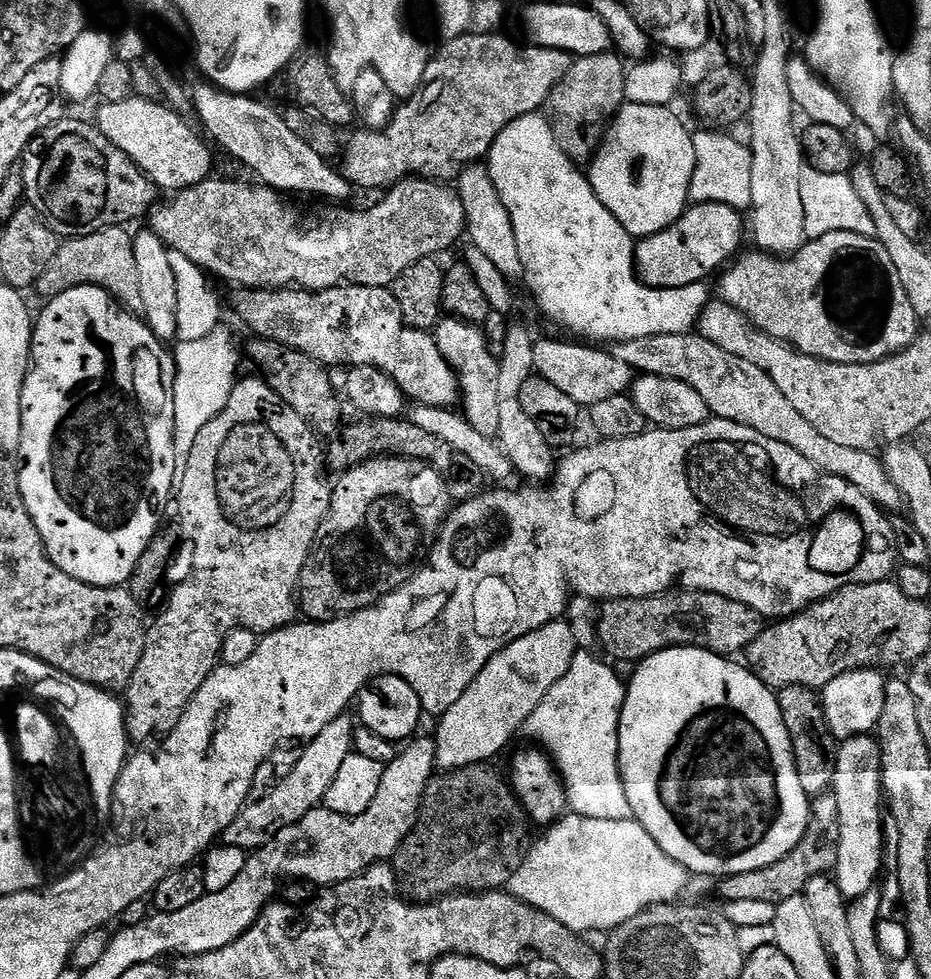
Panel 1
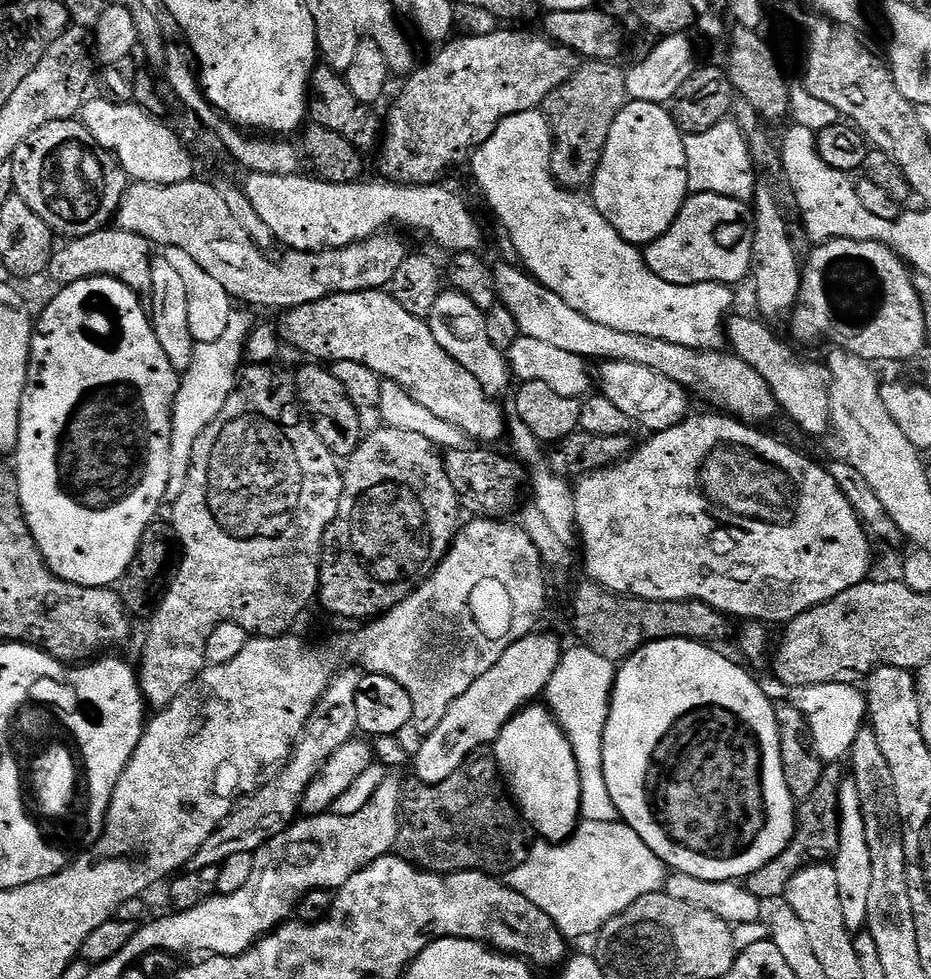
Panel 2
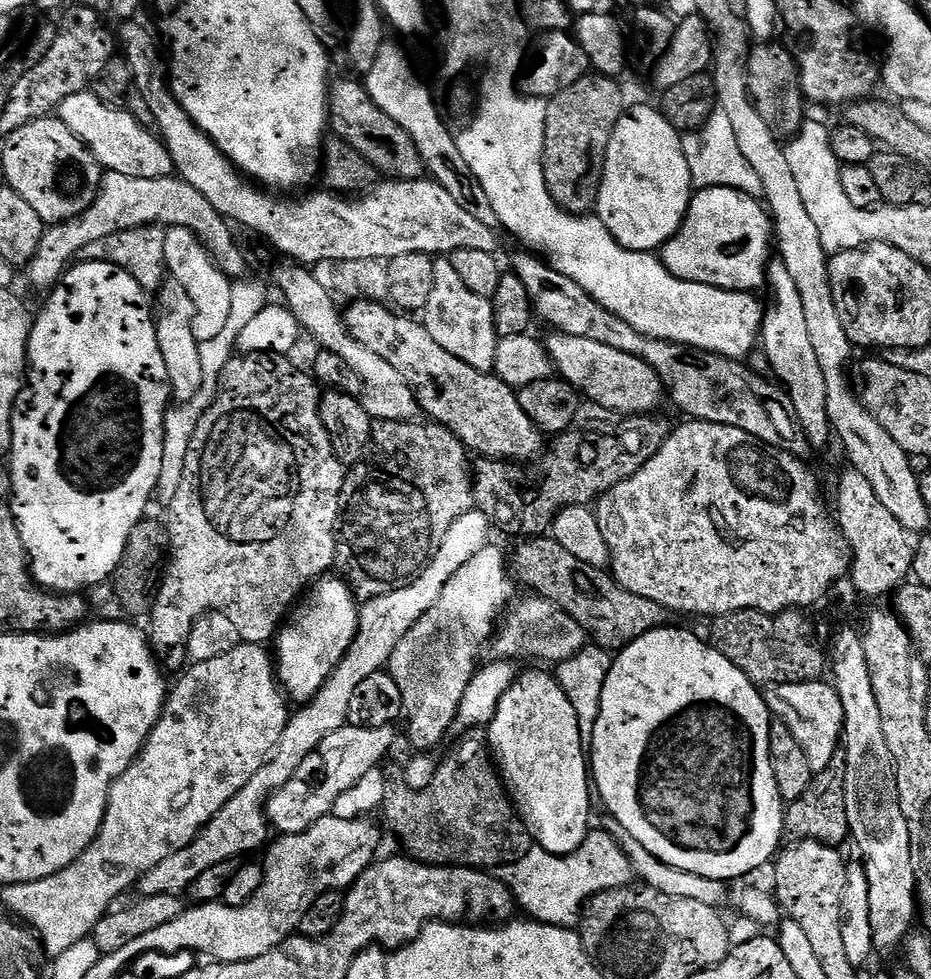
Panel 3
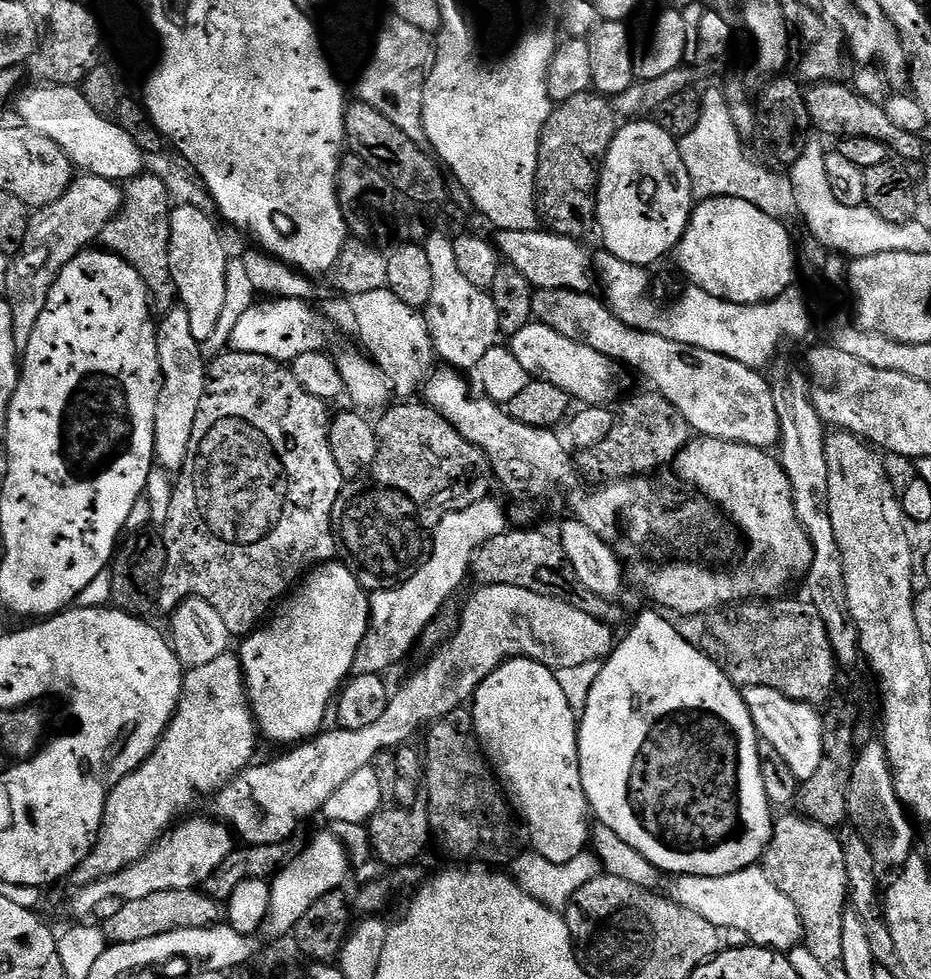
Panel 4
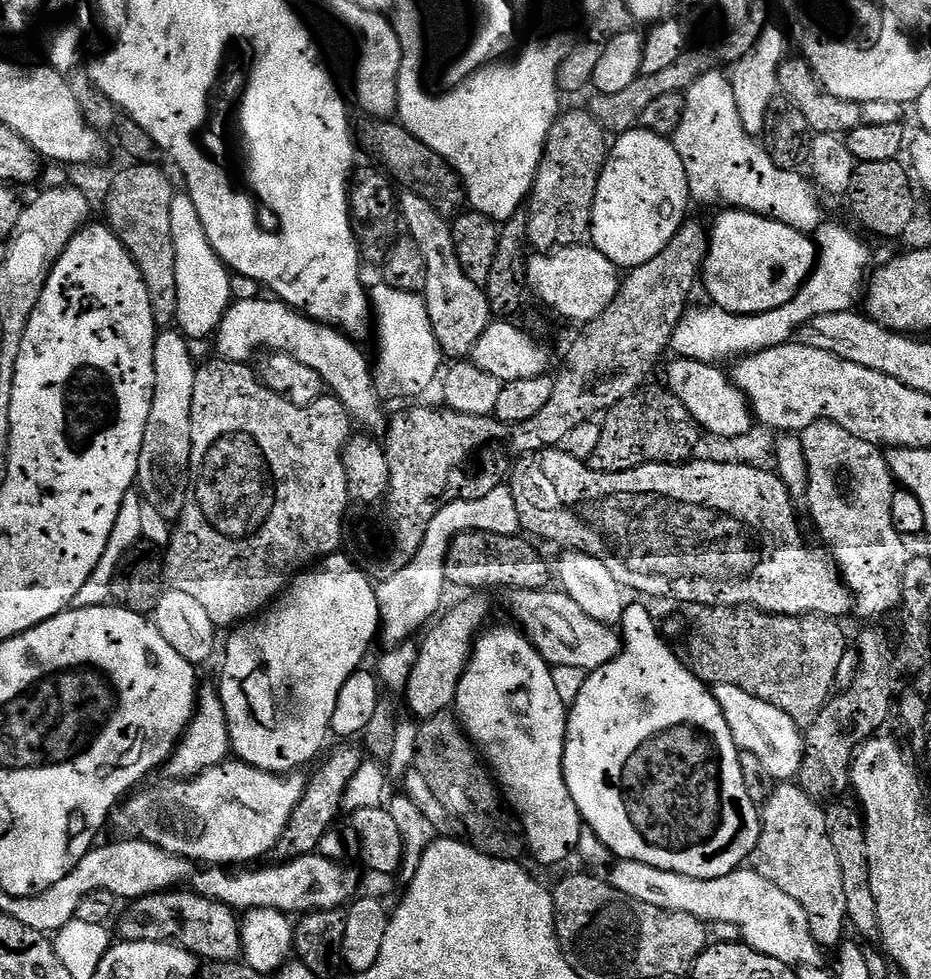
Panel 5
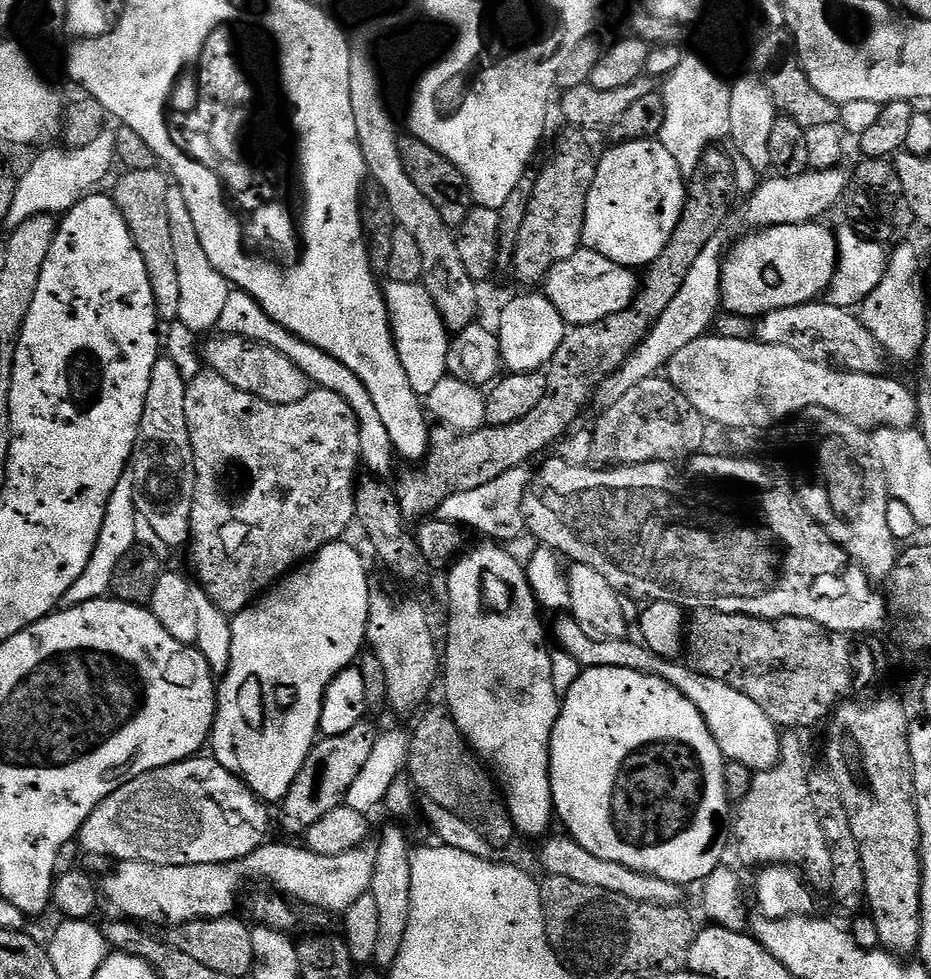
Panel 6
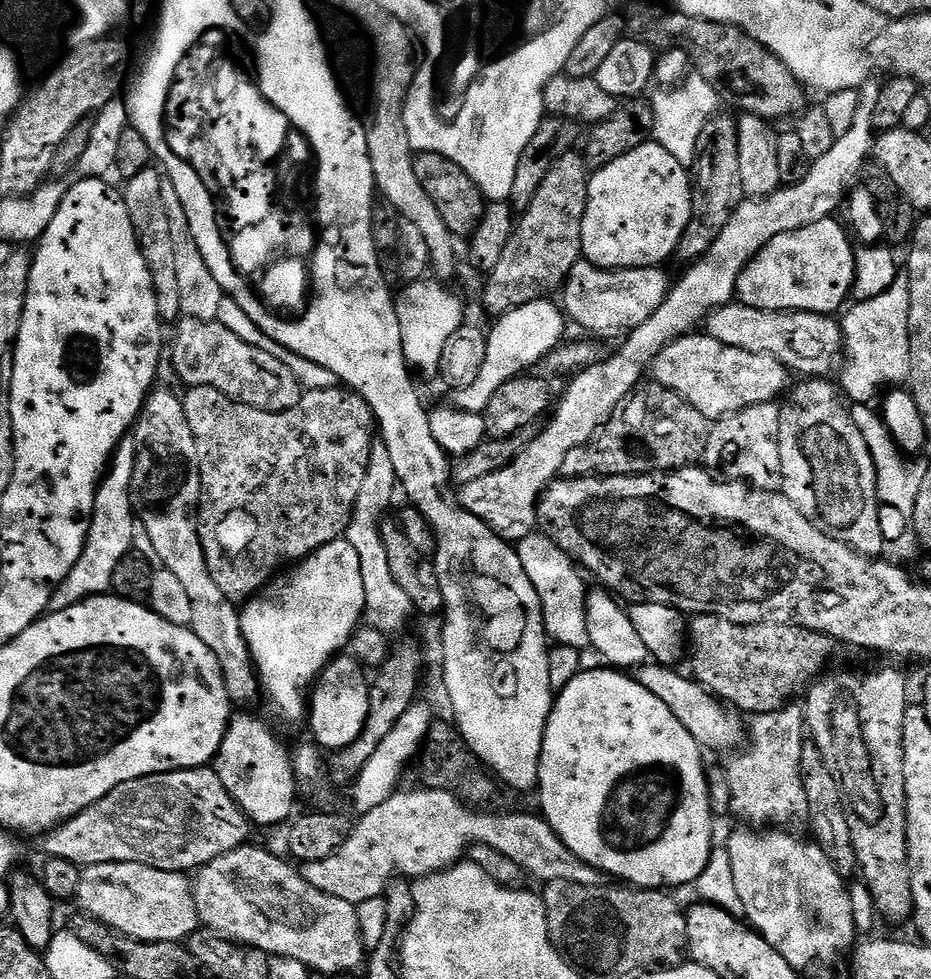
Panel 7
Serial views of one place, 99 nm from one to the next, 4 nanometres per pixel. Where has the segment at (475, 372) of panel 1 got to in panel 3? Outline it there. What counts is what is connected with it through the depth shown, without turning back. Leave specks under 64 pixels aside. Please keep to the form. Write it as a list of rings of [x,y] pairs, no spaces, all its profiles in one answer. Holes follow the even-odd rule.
[[[451,259],[436,260],[434,290],[430,290],[430,302],[426,302],[424,307],[422,323],[430,338],[434,338],[442,350],[450,350],[454,358],[462,358],[466,366],[474,366],[474,370],[487,373],[495,369],[498,337],[491,299],[474,294],[474,290],[462,282],[458,270],[454,270]]]

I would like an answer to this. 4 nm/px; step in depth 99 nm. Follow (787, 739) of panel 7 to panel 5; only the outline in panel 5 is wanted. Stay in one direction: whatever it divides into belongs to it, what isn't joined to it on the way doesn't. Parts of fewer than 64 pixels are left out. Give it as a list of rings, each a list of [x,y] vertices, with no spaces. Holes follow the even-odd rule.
[[[784,782],[776,786],[772,797],[762,804],[760,841],[756,843],[756,851],[750,860],[754,871],[774,882],[778,890],[790,894],[790,898],[806,910],[810,934],[814,934],[821,949],[836,950],[845,939],[844,928],[846,932],[849,927],[846,886],[842,886],[842,866],[838,866],[838,854],[824,813],[825,809],[799,783]]]

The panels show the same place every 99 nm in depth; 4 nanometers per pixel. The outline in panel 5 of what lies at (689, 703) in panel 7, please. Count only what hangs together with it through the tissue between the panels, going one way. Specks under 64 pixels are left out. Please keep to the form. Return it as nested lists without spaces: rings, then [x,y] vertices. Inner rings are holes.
[[[522,588],[511,593],[508,608],[517,620],[519,631],[542,654],[542,658],[552,668],[558,666],[578,666],[578,670],[593,672],[606,662],[618,658],[622,647],[622,636],[615,627],[590,618],[563,590],[552,592],[548,588]],[[715,685],[714,695],[718,706],[722,706],[722,714],[726,714],[726,722],[734,734],[736,745],[747,755],[749,752],[764,767],[765,774],[773,776],[776,782],[795,781],[803,765],[805,733],[790,715],[740,690],[738,686]]]

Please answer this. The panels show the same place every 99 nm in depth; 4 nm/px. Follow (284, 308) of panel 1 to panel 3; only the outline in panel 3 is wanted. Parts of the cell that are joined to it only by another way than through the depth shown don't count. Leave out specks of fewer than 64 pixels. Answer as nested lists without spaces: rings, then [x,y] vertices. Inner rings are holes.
[[[357,299],[347,306],[349,308],[343,313],[343,322],[347,325],[349,334],[386,362],[390,362],[416,393],[423,415],[428,415],[425,417],[431,418],[443,428],[450,429],[465,448],[473,453],[480,452],[476,454],[481,457],[505,462],[520,462],[518,460],[528,460],[539,454],[542,433],[534,422],[530,422],[526,410],[522,410],[519,395],[509,384],[503,384],[494,374],[479,372],[474,370],[474,366],[466,366],[466,362],[462,362],[462,358],[454,358],[450,350],[442,350],[442,346],[438,346],[438,342],[430,338],[419,319],[409,318],[383,303],[372,303],[366,299]]]

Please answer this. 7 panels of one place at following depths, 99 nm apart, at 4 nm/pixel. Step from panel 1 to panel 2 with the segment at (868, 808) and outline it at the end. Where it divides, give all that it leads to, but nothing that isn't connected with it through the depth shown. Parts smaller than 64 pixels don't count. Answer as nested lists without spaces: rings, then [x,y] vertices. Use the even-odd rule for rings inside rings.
[[[852,778],[845,779],[840,786],[840,849],[834,861],[838,874],[838,895],[842,901],[842,918],[846,918],[848,931],[856,934],[865,927],[869,909],[869,889],[873,881],[873,867],[866,842],[866,822],[858,786]]]

